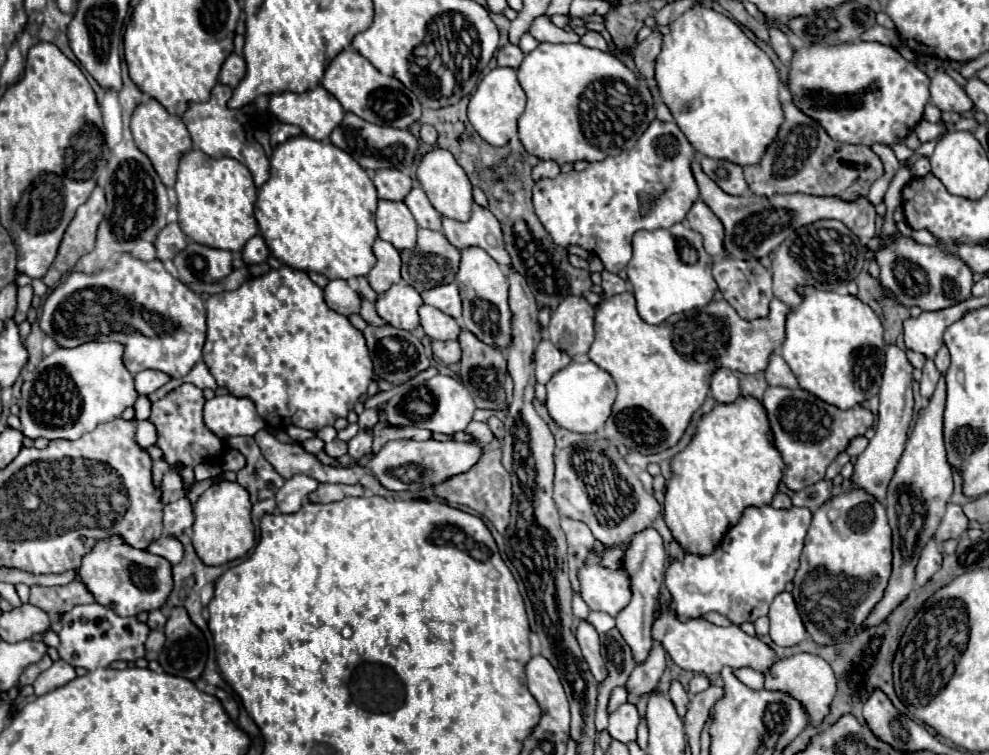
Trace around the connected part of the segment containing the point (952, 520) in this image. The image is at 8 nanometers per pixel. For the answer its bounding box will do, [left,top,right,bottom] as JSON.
[934,503,968,543]

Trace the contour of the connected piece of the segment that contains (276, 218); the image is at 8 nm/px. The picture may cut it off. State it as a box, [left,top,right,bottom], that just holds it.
[254,135,378,279]

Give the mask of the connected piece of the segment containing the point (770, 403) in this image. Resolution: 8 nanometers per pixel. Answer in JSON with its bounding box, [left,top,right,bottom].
[762,387,874,491]

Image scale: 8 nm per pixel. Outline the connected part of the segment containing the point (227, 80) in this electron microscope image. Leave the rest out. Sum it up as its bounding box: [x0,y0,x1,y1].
[218,53,246,87]

